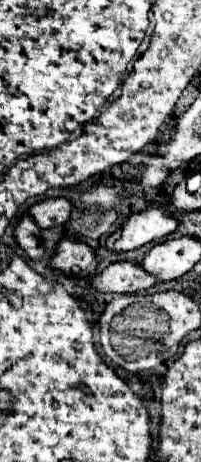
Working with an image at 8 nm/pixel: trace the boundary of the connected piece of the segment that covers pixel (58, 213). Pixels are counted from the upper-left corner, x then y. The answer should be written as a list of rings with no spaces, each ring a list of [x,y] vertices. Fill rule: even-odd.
[[[45,199],[45,201],[35,203],[29,209],[29,215],[33,217],[37,227],[51,229],[51,227],[67,223],[69,209],[73,209],[73,205],[67,199]]]

